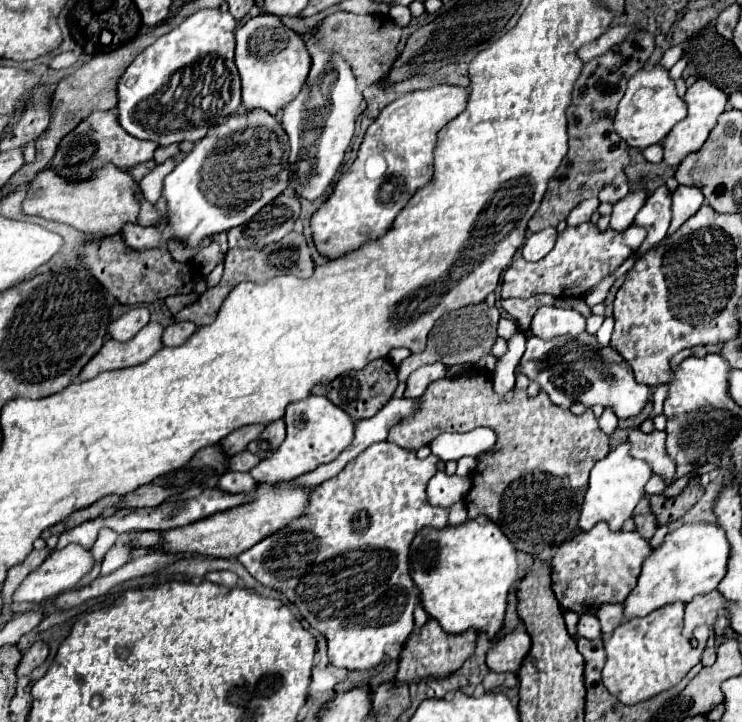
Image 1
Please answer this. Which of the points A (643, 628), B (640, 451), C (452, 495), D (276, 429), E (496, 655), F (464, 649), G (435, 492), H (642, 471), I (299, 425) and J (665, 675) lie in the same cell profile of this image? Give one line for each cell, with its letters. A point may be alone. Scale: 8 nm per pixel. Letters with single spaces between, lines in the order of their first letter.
A J
B
C G
D
E
F
H
I

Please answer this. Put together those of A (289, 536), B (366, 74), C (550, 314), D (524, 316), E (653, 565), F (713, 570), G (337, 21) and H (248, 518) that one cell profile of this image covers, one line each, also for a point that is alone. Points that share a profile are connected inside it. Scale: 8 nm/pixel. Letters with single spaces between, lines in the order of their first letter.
A
B G
C
D
E F
H

